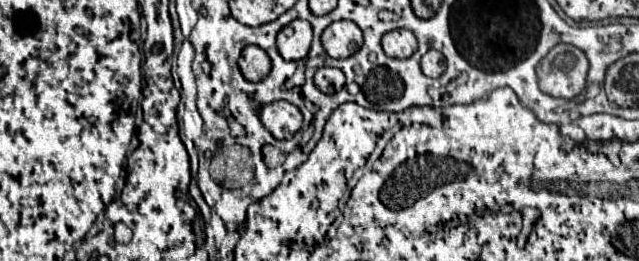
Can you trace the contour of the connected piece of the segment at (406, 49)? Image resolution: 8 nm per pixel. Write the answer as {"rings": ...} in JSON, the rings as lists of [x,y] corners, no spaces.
{"rings":[[[395,29],[383,35],[383,51],[395,59],[407,59],[417,49],[417,39],[409,29]]]}

